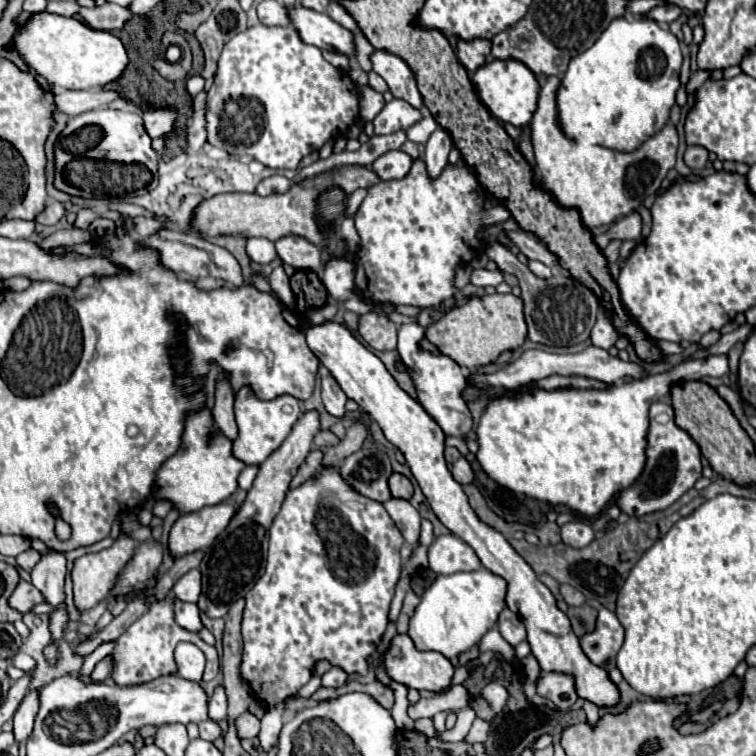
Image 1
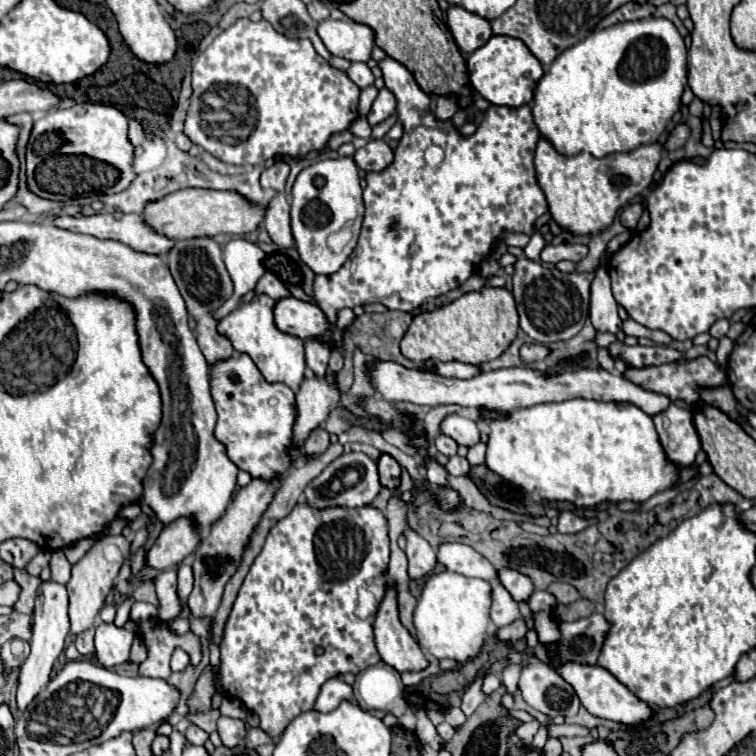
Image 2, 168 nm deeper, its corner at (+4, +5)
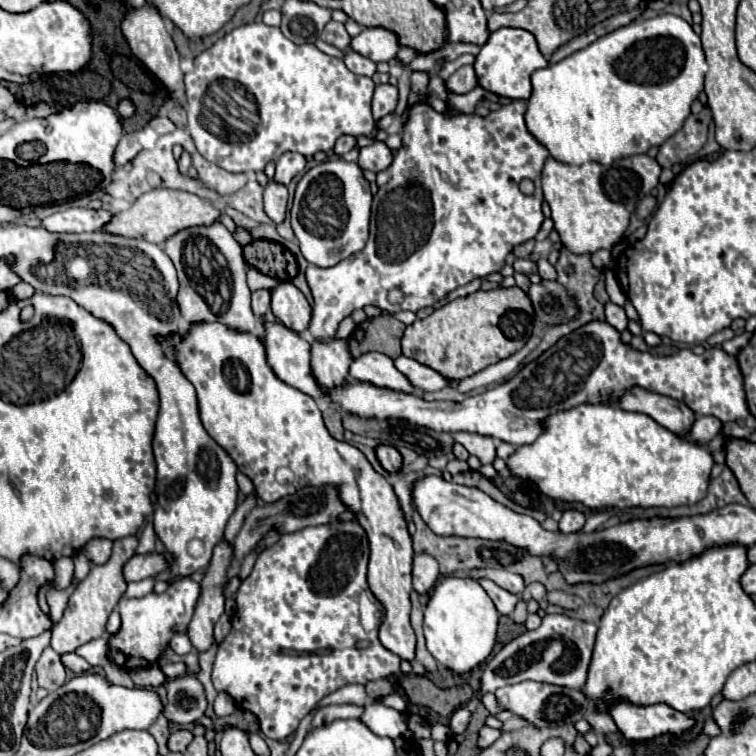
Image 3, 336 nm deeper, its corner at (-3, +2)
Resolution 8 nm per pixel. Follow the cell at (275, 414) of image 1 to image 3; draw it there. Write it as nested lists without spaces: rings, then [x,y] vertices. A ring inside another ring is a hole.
[[[219,322],[213,324],[197,324],[189,328],[189,336],[177,344],[177,362],[185,374],[185,378],[195,386],[197,400],[199,400],[199,414],[203,420],[205,430],[209,436],[223,446],[229,456],[235,460],[237,468],[251,478],[255,486],[255,496],[263,502],[277,502],[287,494],[293,494],[305,486],[323,486],[323,484],[337,484],[341,488],[341,498],[345,498],[345,504],[357,514],[357,520],[369,534],[369,588],[373,594],[381,600],[385,606],[385,620],[379,628],[379,640],[381,644],[397,654],[401,660],[413,662],[415,660],[415,632],[411,628],[411,560],[413,560],[413,548],[411,548],[411,536],[407,532],[407,524],[403,520],[403,512],[399,508],[397,496],[393,494],[391,484],[377,474],[367,458],[351,444],[339,442],[329,436],[321,412],[315,404],[315,400],[301,390],[281,382],[273,370],[269,368],[265,360],[265,348],[261,340],[253,334],[233,334],[227,326],[221,326]],[[285,466],[293,470],[293,482],[279,484],[275,478],[275,472]]]

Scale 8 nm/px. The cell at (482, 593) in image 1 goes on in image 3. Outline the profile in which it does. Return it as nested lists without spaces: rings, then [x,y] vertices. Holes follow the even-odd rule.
[[[447,576],[433,588],[431,600],[425,606],[423,628],[427,650],[445,668],[459,674],[469,672],[491,654],[497,634],[497,620],[497,608],[477,580]]]

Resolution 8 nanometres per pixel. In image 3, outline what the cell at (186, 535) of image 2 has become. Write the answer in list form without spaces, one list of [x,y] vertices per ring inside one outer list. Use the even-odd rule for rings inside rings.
[[[135,554],[123,568],[125,580],[143,580],[143,578],[153,578],[161,572],[171,570],[171,560],[167,560],[163,554]]]

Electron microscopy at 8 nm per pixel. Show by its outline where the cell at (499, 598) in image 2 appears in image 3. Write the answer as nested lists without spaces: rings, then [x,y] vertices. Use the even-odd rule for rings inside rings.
[[[479,580],[479,584],[485,588],[485,592],[489,594],[489,598],[495,602],[499,614],[509,616],[515,610],[515,604],[519,602],[517,594],[511,594],[511,592],[503,590],[501,586],[497,586],[495,582],[489,582],[489,580]]]

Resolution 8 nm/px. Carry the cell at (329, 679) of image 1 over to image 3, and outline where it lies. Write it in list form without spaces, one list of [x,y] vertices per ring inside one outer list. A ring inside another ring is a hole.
[[[331,704],[331,706],[323,706],[317,710],[317,714],[313,716],[313,726],[323,726],[329,724],[337,718],[359,718],[363,714],[363,706],[357,704]]]

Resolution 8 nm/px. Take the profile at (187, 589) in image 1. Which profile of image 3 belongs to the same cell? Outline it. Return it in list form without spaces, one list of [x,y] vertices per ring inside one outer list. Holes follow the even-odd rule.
[[[183,578],[173,582],[167,592],[163,594],[147,594],[141,600],[133,598],[121,598],[119,600],[119,610],[123,610],[123,622],[121,630],[117,636],[109,638],[109,656],[115,664],[119,664],[125,670],[131,668],[143,668],[153,662],[157,662],[159,654],[167,648],[171,636],[175,632],[185,632],[191,616],[195,602],[199,598],[199,584],[191,578]]]

